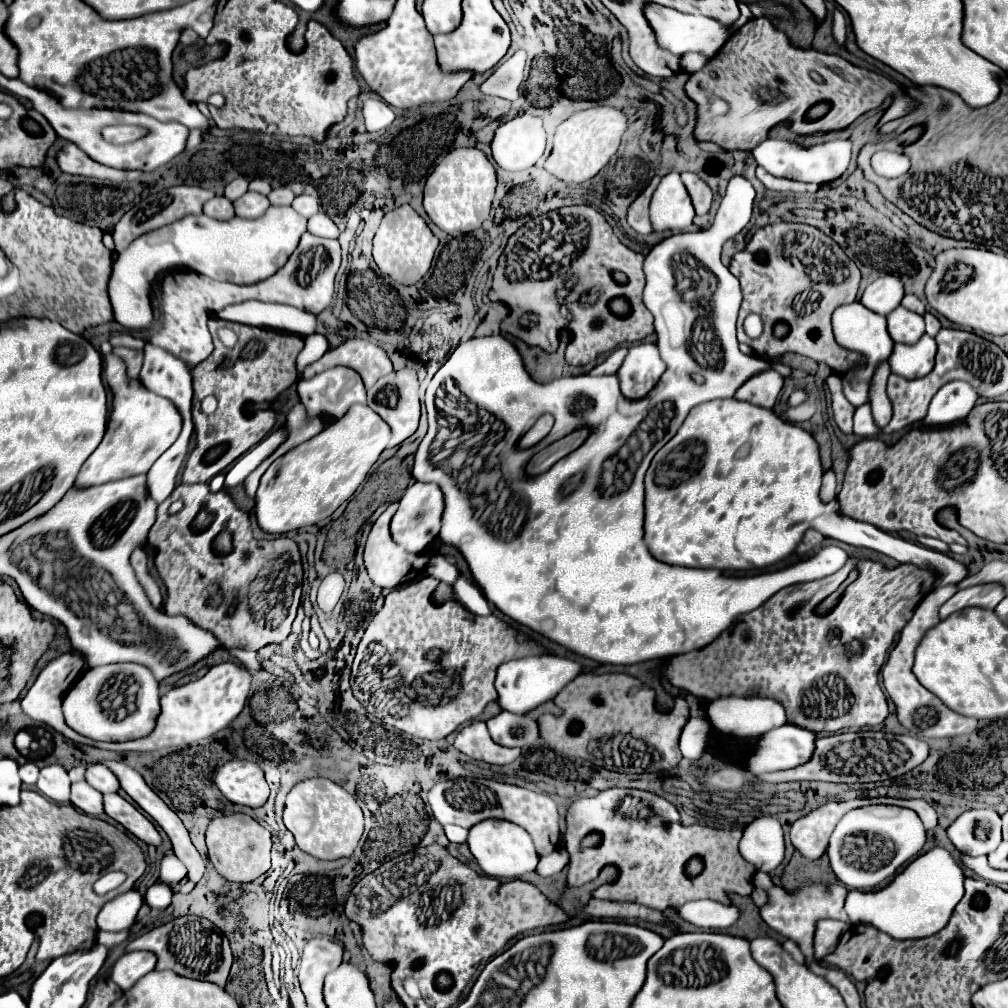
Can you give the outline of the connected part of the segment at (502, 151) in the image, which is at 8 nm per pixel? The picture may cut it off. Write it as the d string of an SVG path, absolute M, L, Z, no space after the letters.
M522 114L504 122L492 140L492 158L504 170L526 170L544 154L546 134L540 118Z

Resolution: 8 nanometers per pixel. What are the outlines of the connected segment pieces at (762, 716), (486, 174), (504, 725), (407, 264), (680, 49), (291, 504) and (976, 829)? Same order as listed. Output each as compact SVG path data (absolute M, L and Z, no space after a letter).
M718 698L708 704L706 714L716 730L736 738L756 738L762 732L778 728L786 722L784 708L780 706L780 702L770 698Z
M476 147L454 148L426 180L424 210L440 230L448 234L468 234L478 230L488 218L494 188L496 172L484 152L480 152Z
M500 712L488 722L490 736L500 746L532 746L538 736L538 724L528 716L518 716L512 712Z
M402 204L400 208L390 210L374 236L374 260L380 268L380 276L398 282L398 284L416 284L428 270L434 258L434 250L438 248L438 238L432 234L424 218L420 218L410 204Z
M644 6L644 16L656 34L658 46L676 56L682 56L684 52L702 52L708 58L712 58L728 38L728 26L712 18L706 18L706 16L684 14L674 8L666 8L666 6Z
M352 406L340 420L326 426L318 436L310 438L308 442L292 448L278 460L270 464L264 472L258 492L256 492L256 520L258 526L268 534L286 534L290 530L298 530L310 524L316 524L336 512L340 504L344 504L356 488L366 480L370 474L372 464L378 460L382 450L390 440L390 428L380 420L380 416L370 406Z
M992 808L968 810L946 830L950 842L968 856L986 856L1000 842L1000 816Z

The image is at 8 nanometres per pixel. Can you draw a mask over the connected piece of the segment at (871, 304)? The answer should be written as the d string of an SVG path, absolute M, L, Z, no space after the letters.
M882 274L878 280L874 280L862 294L862 304L870 308L876 314L890 314L894 308L898 308L900 300L904 296L902 280L894 274Z

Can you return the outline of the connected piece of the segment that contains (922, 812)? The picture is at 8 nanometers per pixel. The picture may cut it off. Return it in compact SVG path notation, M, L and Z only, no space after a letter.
M882 798L882 804L894 804L894 806L904 806L904 808L914 810L914 812L920 816L920 820L924 822L926 830L932 830L932 828L936 828L936 824L938 824L936 810L934 810L926 800L896 800L896 798Z

